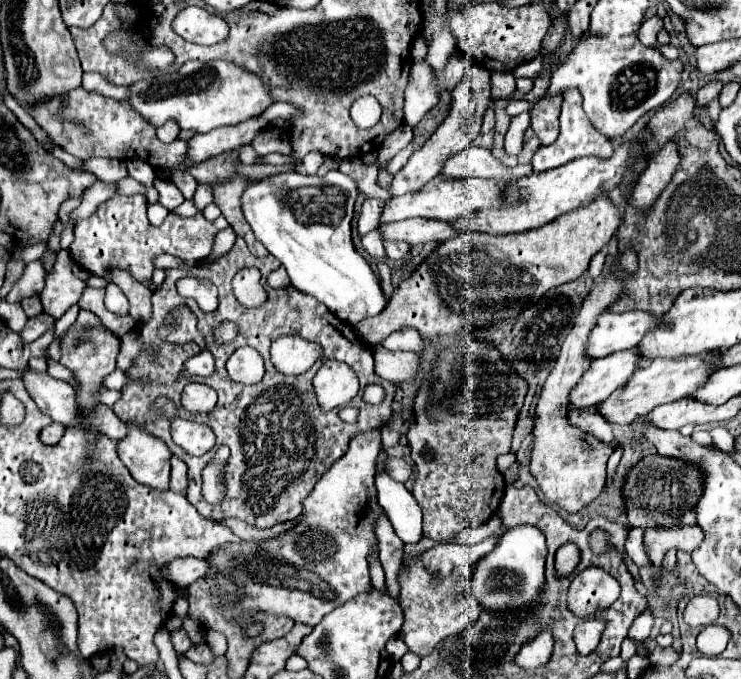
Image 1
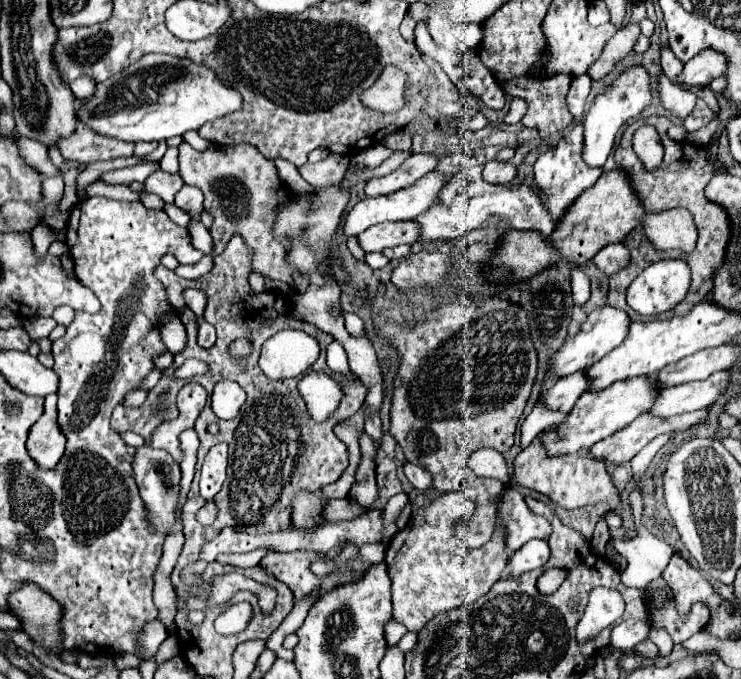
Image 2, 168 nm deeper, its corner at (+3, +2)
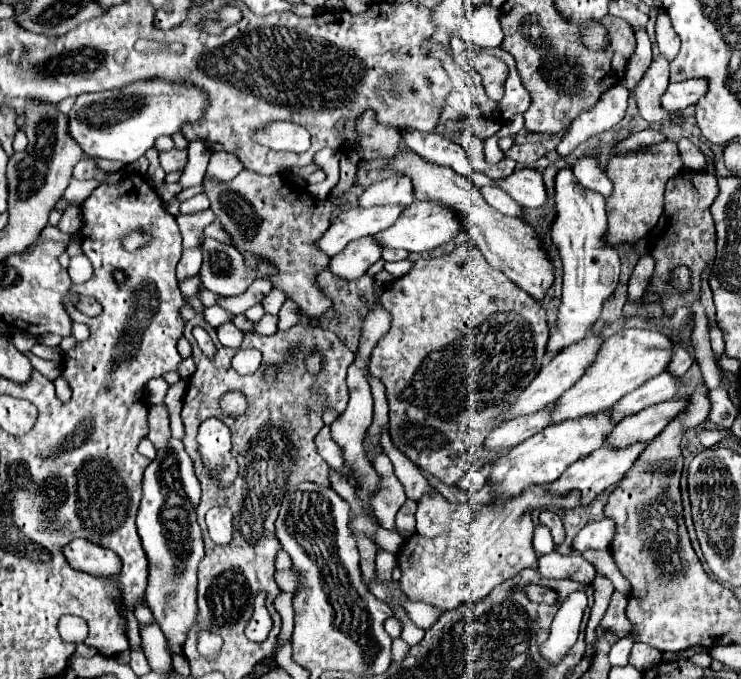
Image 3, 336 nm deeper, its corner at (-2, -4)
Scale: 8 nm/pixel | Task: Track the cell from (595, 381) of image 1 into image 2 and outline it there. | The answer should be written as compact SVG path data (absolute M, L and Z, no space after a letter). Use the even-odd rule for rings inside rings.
M575 372L567 378L557 380L555 386L551 386L547 392L539 396L539 402L543 402L549 410L571 412L571 408L575 406L575 402L579 400L579 396L585 392L587 386L589 382L585 372Z

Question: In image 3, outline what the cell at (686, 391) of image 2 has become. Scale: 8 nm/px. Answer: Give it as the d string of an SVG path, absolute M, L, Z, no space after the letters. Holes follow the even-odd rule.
M682 396L668 402L660 402L656 406L648 406L636 414L626 416L612 430L606 444L620 448L634 442L652 442L660 434L660 430L664 430L668 422L672 422L672 418L680 414L680 410L688 408L688 402L690 396Z

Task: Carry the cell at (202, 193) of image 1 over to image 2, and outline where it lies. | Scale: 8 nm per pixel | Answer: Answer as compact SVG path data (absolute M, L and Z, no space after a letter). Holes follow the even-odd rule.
M189 222L189 232L191 232L193 248L201 250L203 254L213 254L213 240L209 230L203 226L203 222Z

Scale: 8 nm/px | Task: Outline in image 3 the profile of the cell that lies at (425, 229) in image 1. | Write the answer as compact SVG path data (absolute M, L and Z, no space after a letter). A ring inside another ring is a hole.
M364 236L350 242L340 254L330 260L330 270L346 280L360 278L368 266L378 262L382 256L382 244L374 236Z

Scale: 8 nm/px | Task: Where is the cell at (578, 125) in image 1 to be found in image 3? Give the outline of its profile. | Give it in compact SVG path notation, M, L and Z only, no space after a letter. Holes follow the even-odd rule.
M562 168L554 176L554 208L556 218L552 222L550 236L552 244L556 246L556 234L562 234L558 240L558 252L564 264L564 288L558 314L558 332L550 336L548 352L558 352L564 346L570 346L570 342L578 342L586 336L586 330L600 318L602 302L614 292L620 276L618 252L602 240L606 234L604 198L600 198L598 192L580 186L570 168Z

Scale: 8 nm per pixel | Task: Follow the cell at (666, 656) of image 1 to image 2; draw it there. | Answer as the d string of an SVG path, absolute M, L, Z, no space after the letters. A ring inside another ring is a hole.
M651 640L639 642L639 644L633 648L633 652L635 652L637 656L641 656L641 658L657 658L657 646L651 642Z

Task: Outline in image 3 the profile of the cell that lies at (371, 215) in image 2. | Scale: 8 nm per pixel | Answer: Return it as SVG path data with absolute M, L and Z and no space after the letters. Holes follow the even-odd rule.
M372 206L372 208L350 208L342 210L324 236L318 240L318 246L328 256L336 256L344 246L362 236L374 236L380 230L396 224L396 220L404 214L406 206Z

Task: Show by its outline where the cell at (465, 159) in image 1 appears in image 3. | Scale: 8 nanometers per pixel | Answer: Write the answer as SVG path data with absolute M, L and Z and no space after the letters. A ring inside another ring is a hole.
M532 168L514 170L508 177L495 181L494 185L507 192L524 208L540 208L546 200L542 174Z

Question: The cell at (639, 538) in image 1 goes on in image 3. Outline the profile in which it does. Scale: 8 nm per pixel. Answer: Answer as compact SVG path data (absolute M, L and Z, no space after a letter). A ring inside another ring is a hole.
M610 518L586 524L572 542L572 548L578 552L584 550L608 550L616 534L616 524Z

